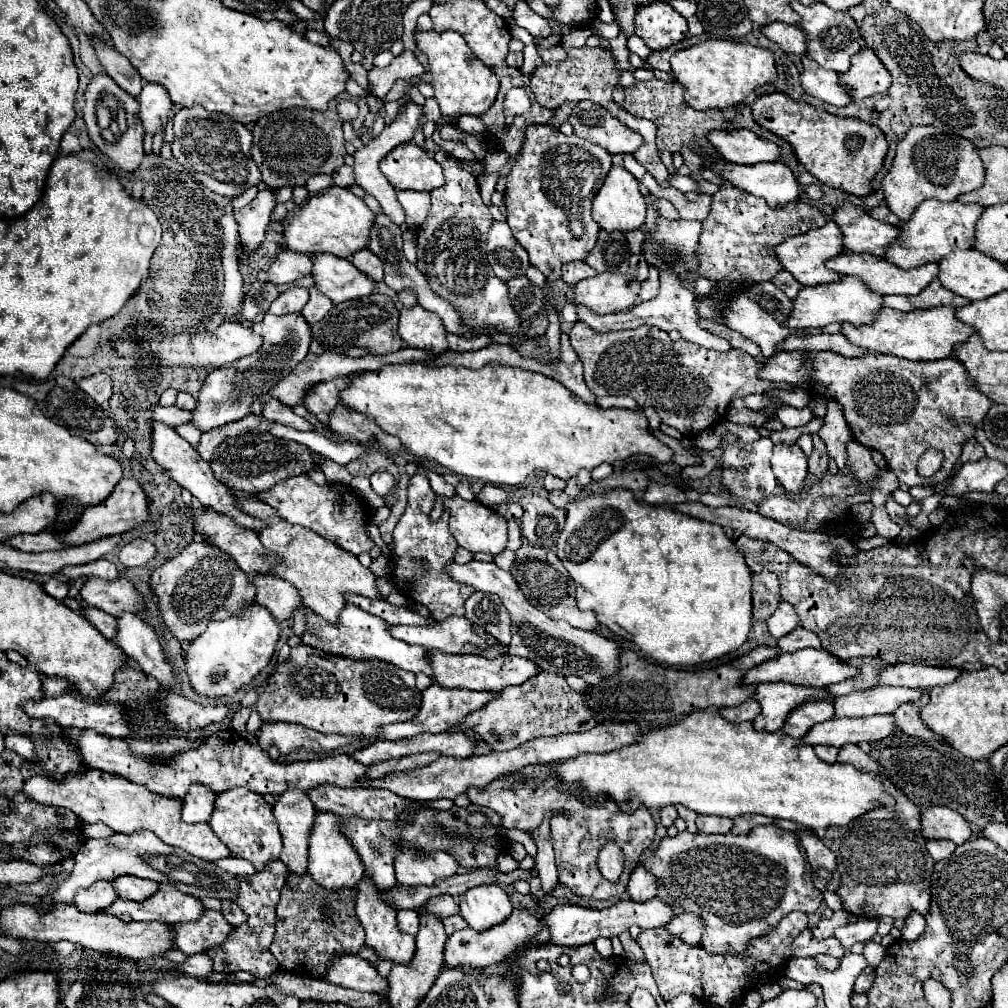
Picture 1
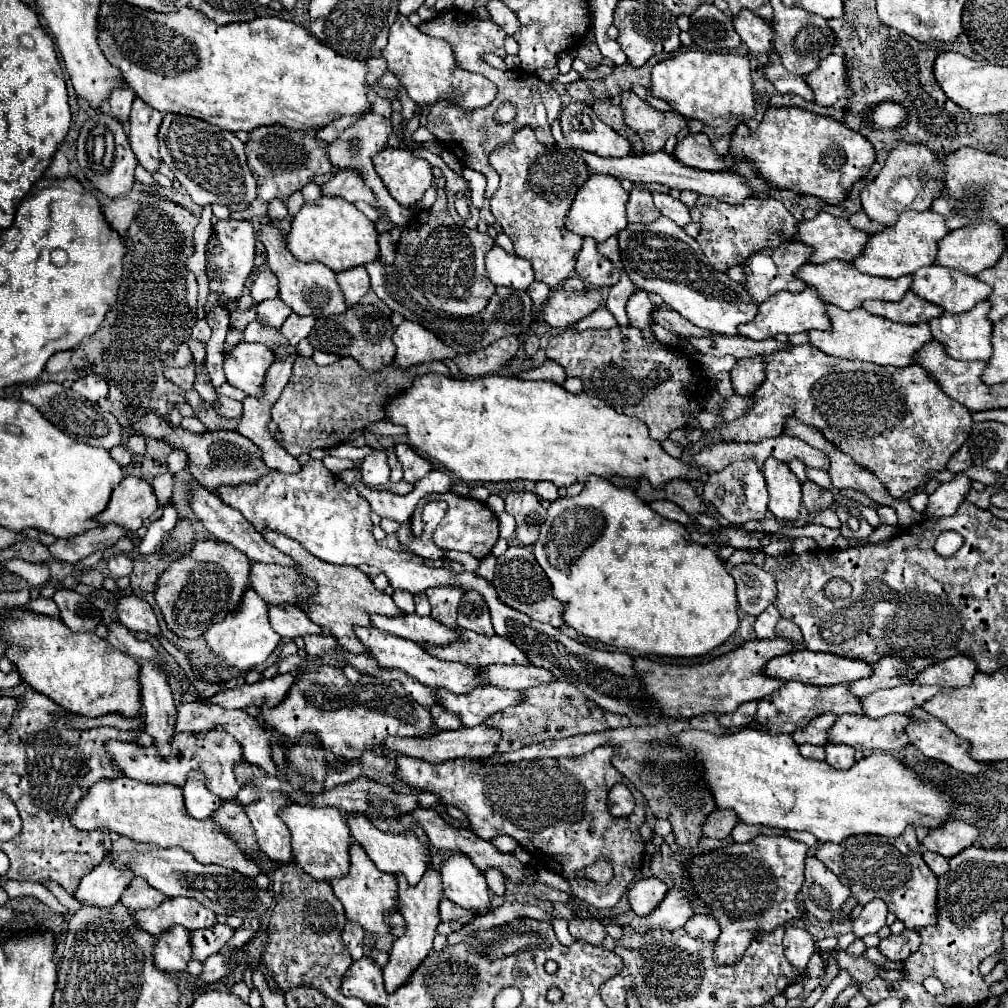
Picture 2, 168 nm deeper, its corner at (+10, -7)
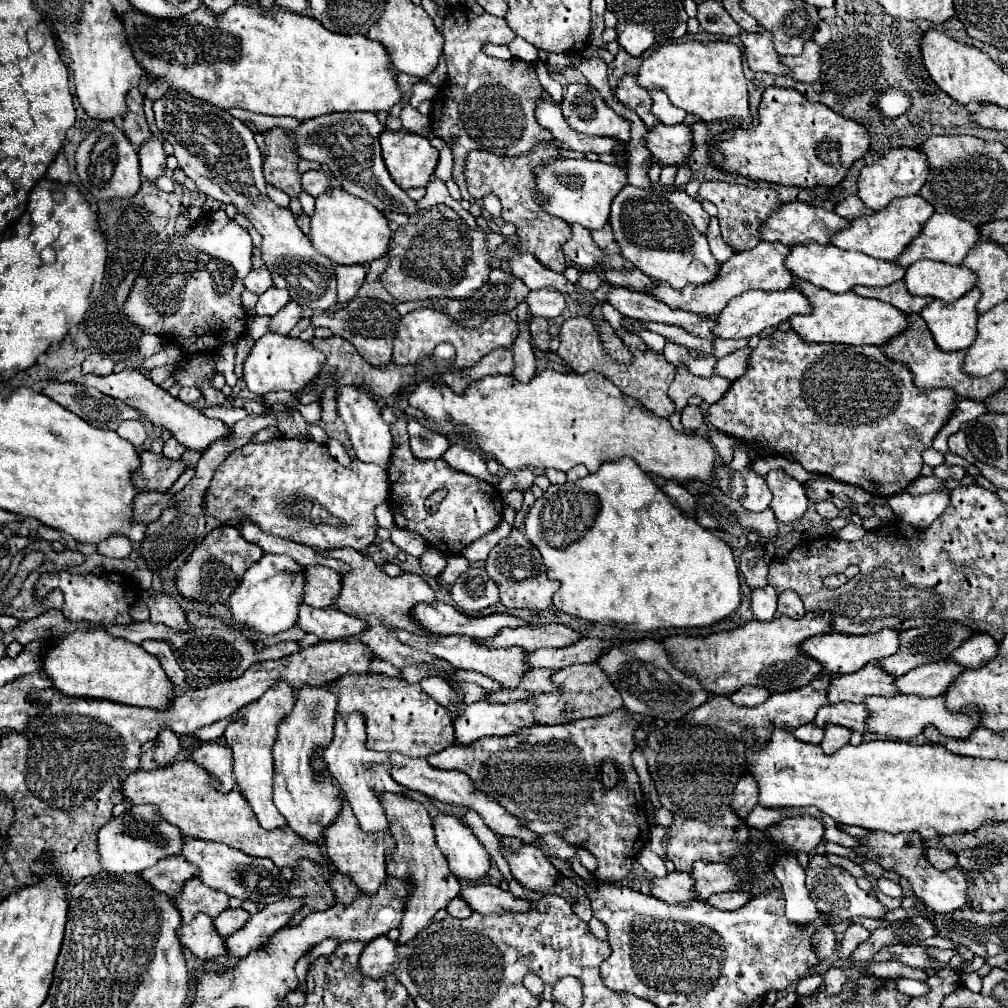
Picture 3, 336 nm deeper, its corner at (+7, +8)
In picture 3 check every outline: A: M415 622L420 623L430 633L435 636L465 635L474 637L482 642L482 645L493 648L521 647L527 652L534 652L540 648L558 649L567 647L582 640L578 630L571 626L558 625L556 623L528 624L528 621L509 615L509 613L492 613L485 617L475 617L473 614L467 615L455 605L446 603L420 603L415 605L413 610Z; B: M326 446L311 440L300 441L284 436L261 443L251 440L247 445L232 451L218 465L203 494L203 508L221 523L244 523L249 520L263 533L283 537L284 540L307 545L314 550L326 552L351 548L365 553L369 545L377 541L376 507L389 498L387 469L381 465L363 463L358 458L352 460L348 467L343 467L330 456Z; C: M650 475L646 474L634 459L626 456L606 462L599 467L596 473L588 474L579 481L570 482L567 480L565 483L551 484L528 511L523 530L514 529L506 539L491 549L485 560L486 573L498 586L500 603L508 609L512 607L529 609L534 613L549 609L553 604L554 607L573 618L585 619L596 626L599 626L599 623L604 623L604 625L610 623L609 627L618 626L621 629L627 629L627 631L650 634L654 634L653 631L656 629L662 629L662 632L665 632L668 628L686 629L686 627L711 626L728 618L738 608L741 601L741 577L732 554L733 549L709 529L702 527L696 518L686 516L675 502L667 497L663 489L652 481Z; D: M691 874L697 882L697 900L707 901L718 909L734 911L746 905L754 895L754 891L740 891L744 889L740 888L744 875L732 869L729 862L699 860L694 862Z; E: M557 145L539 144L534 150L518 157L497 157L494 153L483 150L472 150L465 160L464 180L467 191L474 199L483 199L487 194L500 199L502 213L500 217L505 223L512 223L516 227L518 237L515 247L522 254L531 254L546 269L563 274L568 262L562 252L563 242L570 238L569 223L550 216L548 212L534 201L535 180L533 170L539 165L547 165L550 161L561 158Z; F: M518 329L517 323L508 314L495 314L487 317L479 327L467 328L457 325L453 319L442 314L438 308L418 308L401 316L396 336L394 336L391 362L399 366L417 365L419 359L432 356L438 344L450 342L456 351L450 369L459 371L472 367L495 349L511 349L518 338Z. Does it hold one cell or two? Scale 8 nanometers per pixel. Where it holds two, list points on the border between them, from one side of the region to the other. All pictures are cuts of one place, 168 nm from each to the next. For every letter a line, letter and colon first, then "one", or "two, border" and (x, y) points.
A: two, border (529, 624), (504, 627), (496, 636), (480, 641)
B: one
C: two, border (523, 530), (539, 552), (545, 574), (558, 582), (559, 586), (551, 597), (552, 603)
D: two, border (739, 888), (713, 893), (707, 900)
E: one
F: one

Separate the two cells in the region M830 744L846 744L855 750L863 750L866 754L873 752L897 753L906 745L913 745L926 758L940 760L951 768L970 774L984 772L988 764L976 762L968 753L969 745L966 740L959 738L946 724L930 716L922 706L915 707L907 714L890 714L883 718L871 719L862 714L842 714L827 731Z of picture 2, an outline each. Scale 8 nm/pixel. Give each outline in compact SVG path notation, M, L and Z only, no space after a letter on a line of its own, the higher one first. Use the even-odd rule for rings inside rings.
M922 706L915 707L908 715L911 717L905 727L908 745L913 745L926 758L940 760L955 770L970 774L984 772L988 764L976 762L968 753L966 740L956 736L941 720L930 716Z
M842 714L827 731L828 743L846 744L851 749L863 750L866 754L878 751L897 753L909 743L905 727L910 719L907 714L890 714L878 719L871 719L862 714Z

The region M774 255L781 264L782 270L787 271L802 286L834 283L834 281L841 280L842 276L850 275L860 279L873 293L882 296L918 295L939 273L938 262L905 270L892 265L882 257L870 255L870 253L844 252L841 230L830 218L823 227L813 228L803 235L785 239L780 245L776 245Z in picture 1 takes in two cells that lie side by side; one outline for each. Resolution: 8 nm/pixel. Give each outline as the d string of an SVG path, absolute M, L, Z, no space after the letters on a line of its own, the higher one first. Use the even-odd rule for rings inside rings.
M830 218L823 227L813 228L807 233L803 233L803 235L795 235L785 239L774 248L775 258L781 264L782 270L787 271L802 286L822 285L841 280L842 276L829 270L825 266L825 261L843 252L843 235Z
M843 252L836 257L831 257L828 261L825 261L825 266L829 270L838 273L841 276L850 275L857 277L862 283L867 286L868 289L879 295L903 295L912 296L921 293L922 289L925 289L936 275L939 273L938 262L927 263L923 266L915 267L914 269L901 269L885 261L882 257L875 257L870 253L850 253Z

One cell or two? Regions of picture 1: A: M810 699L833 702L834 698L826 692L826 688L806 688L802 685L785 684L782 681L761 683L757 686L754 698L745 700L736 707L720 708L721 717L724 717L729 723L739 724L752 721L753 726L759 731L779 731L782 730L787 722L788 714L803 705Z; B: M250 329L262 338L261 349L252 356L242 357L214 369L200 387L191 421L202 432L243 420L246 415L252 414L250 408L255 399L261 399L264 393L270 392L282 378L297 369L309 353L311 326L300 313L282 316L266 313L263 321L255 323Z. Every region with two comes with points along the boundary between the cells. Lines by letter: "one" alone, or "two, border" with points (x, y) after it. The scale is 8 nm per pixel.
A: two, border (753, 698), (760, 703), (761, 710), (752, 719), (752, 722)
B: one

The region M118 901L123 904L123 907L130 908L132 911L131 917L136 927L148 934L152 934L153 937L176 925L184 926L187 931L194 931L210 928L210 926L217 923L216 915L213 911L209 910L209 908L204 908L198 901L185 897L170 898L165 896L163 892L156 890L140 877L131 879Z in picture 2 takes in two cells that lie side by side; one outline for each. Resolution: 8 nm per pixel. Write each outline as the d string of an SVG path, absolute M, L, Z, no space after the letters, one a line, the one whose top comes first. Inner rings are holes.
M140 877L131 879L128 887L124 888L118 900L123 907L130 908L131 911L153 909L161 905L168 896L156 890Z
M167 897L157 908L132 911L131 917L136 927L153 937L176 925L194 931L210 928L217 923L212 910L185 897Z

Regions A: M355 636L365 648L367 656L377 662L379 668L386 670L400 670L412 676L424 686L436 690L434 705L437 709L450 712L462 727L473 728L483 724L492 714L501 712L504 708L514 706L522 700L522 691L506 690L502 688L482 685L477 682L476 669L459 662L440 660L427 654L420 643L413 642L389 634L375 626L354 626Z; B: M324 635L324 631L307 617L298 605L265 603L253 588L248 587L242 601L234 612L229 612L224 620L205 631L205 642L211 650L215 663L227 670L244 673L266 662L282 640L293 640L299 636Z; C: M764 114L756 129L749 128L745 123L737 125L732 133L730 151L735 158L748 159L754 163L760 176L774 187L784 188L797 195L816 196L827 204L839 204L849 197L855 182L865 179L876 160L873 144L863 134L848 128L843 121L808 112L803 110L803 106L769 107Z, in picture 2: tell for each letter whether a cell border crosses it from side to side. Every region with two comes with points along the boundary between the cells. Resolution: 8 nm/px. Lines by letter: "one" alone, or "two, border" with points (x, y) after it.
A: two, border (481, 685), (476, 685), (466, 693), (453, 693), (442, 687), (435, 689)
B: two, border (267, 603), (267, 616), (270, 627), (283, 639)
C: one

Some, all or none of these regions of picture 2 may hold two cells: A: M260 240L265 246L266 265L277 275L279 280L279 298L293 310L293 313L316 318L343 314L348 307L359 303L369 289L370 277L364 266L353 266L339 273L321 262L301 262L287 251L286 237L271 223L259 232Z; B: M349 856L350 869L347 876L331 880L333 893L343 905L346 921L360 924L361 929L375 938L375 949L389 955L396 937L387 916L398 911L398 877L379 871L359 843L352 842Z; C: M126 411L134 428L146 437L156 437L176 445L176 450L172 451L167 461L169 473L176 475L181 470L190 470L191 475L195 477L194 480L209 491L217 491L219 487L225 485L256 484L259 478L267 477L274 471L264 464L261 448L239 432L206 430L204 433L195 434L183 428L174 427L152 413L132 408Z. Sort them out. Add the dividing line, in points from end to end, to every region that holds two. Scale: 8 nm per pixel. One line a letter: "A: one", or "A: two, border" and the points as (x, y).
A: two, border (336, 273), (336, 281), (348, 306)
B: one
C: two, border (176, 448), (182, 449), (187, 455), (189, 469)

